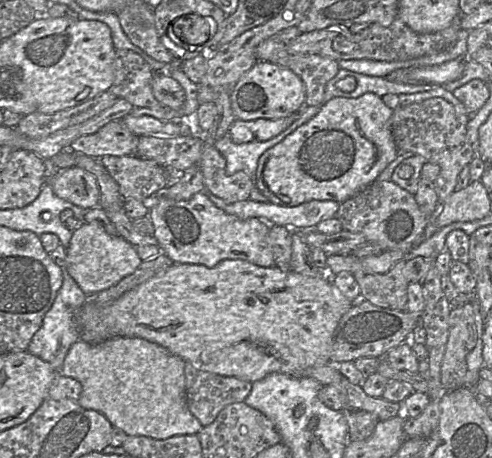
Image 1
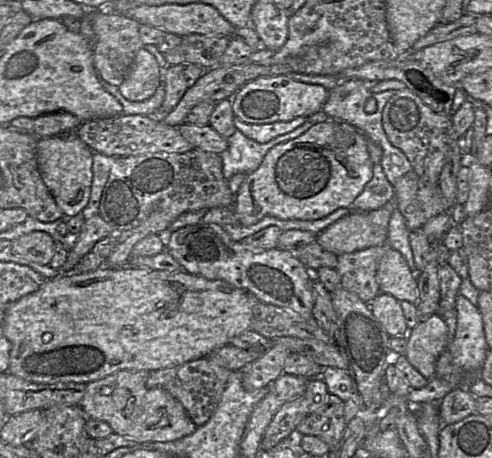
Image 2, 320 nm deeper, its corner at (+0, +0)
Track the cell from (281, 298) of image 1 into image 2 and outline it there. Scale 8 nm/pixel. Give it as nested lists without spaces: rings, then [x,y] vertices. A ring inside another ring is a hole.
[[[101,266],[91,272],[80,274],[59,274],[46,281],[38,290],[14,302],[5,313],[3,332],[12,344],[8,373],[39,384],[89,383],[100,380],[119,370],[148,371],[171,368],[189,361],[201,359],[229,343],[229,341],[251,329],[252,309],[258,301],[247,290],[237,288],[222,280],[208,280],[184,270],[164,271],[149,268],[112,268]]]

